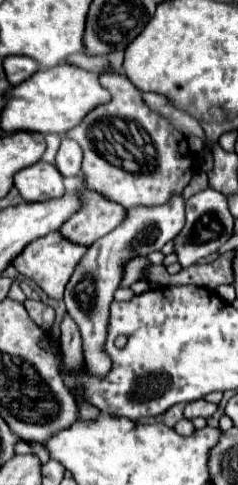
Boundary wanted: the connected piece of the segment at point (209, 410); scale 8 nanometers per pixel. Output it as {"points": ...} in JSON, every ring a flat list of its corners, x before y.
{"points":[[200,399,200,401,192,401,192,403,186,405,184,417,186,417,186,419,194,419,194,417,204,417,204,419,208,419,208,417,214,415,214,411,216,411,216,405,214,405,214,403,208,403,208,401]]}

